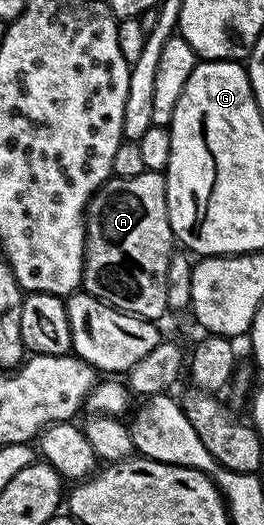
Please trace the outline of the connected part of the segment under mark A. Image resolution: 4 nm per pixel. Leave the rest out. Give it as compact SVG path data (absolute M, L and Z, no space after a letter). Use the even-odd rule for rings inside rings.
M145 170L142 176L111 177L96 189L84 212L83 293L139 318L160 320L169 313L166 304L166 272L174 253L168 215L168 179L161 171Z

